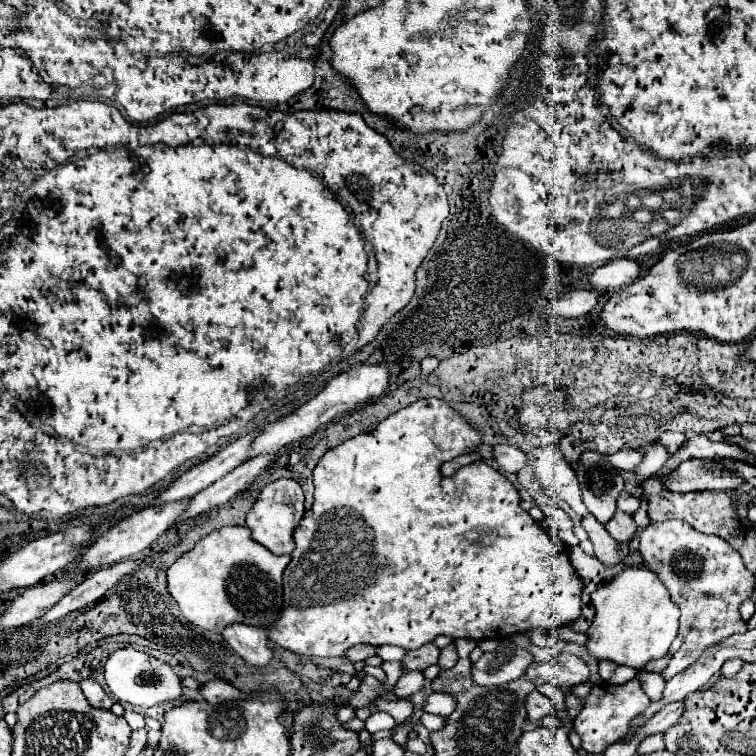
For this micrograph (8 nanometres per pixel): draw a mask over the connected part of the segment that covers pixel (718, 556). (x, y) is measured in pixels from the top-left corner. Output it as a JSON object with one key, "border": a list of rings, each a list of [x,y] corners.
{"border":[[[685,521],[649,523],[643,529],[639,543],[643,563],[647,563],[647,569],[657,573],[659,581],[663,581],[671,593],[671,601],[681,609],[679,635],[683,637],[683,645],[661,671],[661,677],[669,681],[679,671],[693,665],[705,647],[715,645],[729,635],[747,631],[747,624],[739,615],[739,605],[753,595],[755,577],[747,571],[741,555],[731,549],[727,541],[699,533]]]}

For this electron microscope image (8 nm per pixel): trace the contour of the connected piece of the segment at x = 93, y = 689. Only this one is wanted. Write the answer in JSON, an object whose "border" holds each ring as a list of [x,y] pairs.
{"border":[[[85,679],[79,685],[81,685],[83,695],[87,697],[91,707],[97,707],[97,709],[111,709],[113,707],[115,701],[103,691],[103,687],[95,679]]]}

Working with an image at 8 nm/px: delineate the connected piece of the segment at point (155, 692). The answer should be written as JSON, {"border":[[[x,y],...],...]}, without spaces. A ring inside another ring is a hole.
{"border":[[[133,647],[117,649],[115,653],[109,655],[105,663],[105,681],[111,695],[117,701],[131,703],[141,709],[147,709],[159,703],[179,703],[183,699],[183,683],[181,683],[183,679],[173,671],[173,667],[159,659],[147,657],[143,651]]]}

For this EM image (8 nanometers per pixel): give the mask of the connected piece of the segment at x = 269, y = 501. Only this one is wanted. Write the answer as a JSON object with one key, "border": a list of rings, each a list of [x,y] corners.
{"border":[[[279,479],[259,491],[257,503],[247,513],[247,527],[253,531],[251,537],[257,543],[265,545],[275,555],[285,555],[285,553],[293,553],[295,549],[293,531],[303,519],[303,515],[305,515],[305,497],[301,485],[293,479]]]}

